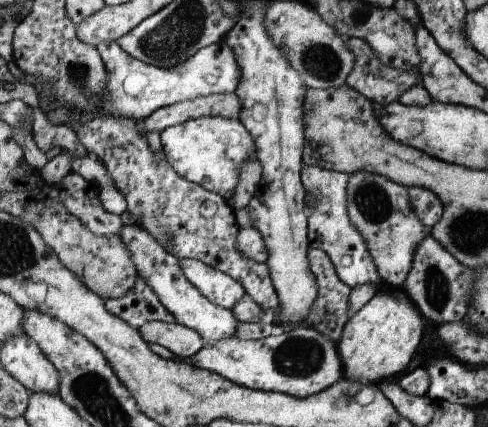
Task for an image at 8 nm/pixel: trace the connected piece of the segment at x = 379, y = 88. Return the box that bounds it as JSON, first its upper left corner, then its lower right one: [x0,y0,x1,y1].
[345,38,419,106]

